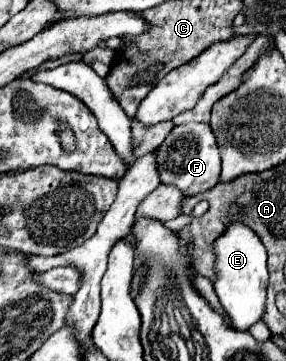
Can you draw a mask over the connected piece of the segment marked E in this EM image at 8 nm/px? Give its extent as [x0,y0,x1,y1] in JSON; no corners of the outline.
[215,223,267,331]

